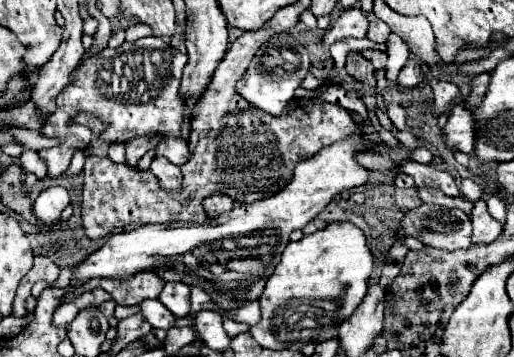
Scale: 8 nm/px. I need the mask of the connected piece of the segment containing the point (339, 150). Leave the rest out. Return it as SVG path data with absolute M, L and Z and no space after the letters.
M357 132L351 134L351 138L325 146L319 154L295 166L291 182L279 194L255 204L233 208L221 214L217 220L207 220L203 224L151 224L151 228L141 226L133 232L113 234L107 238L103 248L73 268L73 276L77 280L127 280L139 270L153 270L167 282L201 286L223 310L257 300L265 288L267 278L279 264L283 248L289 244L289 234L293 230L305 228L343 190L351 190L369 182L369 170L357 162L357 154L373 150L377 144L379 140L365 136L365 132Z

